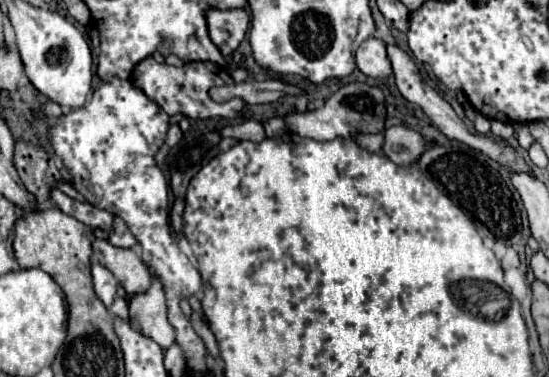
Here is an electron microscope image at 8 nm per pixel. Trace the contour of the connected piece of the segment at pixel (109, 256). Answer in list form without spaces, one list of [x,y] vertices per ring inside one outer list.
[[[107,239],[93,241],[93,259],[105,265],[125,287],[129,295],[147,291],[151,285],[151,273],[143,259],[135,255],[133,249],[111,247]]]

